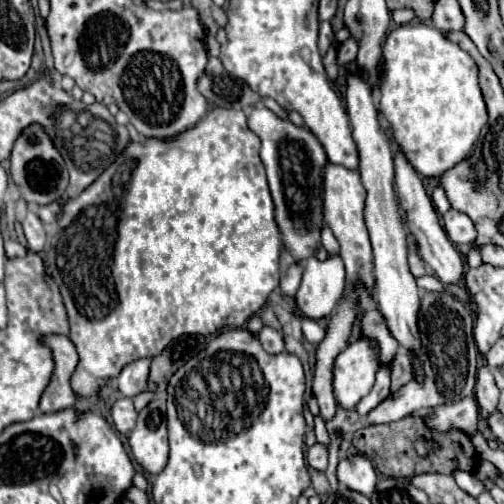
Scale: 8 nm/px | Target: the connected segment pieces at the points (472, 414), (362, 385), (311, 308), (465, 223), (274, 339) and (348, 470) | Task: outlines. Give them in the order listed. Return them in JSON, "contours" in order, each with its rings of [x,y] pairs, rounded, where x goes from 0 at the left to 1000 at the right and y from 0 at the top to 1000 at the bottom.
{"contours":[[[[942,784],[919,788],[915,796],[899,800],[895,808],[863,808],[851,815],[847,843],[867,855],[887,855],[899,847],[919,851],[923,859],[938,863],[946,855],[946,831],[950,831],[950,804]]],[[[712,673],[669,704],[661,776],[677,812],[700,812],[736,776],[748,728],[748,685],[732,673]]],[[[673,502],[645,518],[613,510],[605,518],[597,569],[585,585],[589,613],[617,633],[641,633],[661,621],[685,577],[685,530]]],[[[891,415],[879,427],[879,446],[887,458],[887,470],[903,482],[903,486],[935,486],[942,478],[942,446],[935,442],[935,435],[927,427],[919,427],[915,419]]],[[[522,649],[514,657],[514,677],[530,700],[558,700],[565,692],[562,665],[554,657],[546,657],[542,649]]],[[[720,903],[681,911],[669,927],[669,946],[681,962],[688,962],[692,970],[712,974],[720,982],[736,982],[736,974],[744,974],[748,942],[744,942],[740,919]]]]}

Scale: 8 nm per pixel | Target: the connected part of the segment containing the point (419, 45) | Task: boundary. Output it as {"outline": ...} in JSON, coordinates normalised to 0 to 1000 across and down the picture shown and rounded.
{"outline":[[[804,46],[780,58],[760,89],[760,113],[764,141],[752,169],[752,204],[764,204],[764,236],[776,264],[835,347],[871,351],[931,308],[950,260],[966,244],[966,212],[958,185],[950,181],[950,137],[927,101],[919,101],[907,85],[895,85],[883,65],[847,46]]]}

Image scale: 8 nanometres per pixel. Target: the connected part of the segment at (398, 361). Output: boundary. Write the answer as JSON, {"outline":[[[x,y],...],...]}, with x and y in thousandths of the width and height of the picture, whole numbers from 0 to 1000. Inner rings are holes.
{"outline":[[[792,688],[784,716],[776,720],[776,768],[800,768],[808,756],[815,756],[815,704],[808,704],[808,696],[800,696],[800,688]]]}

